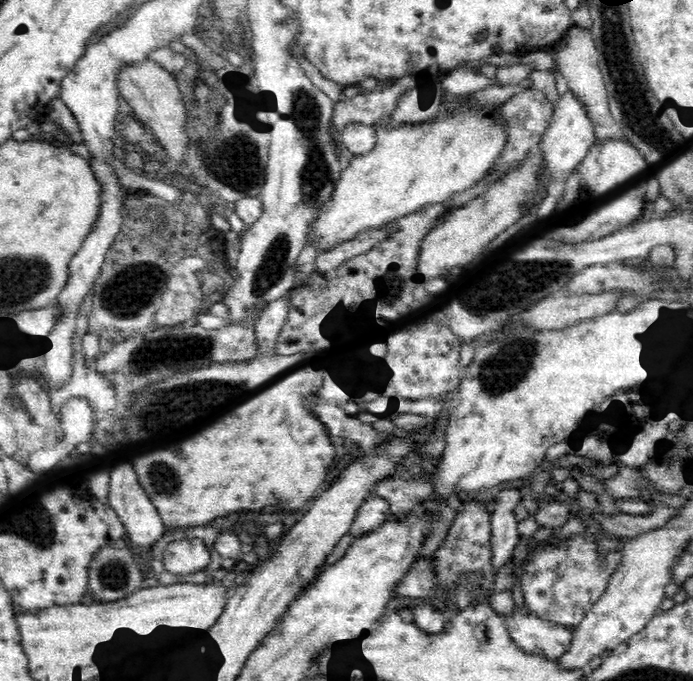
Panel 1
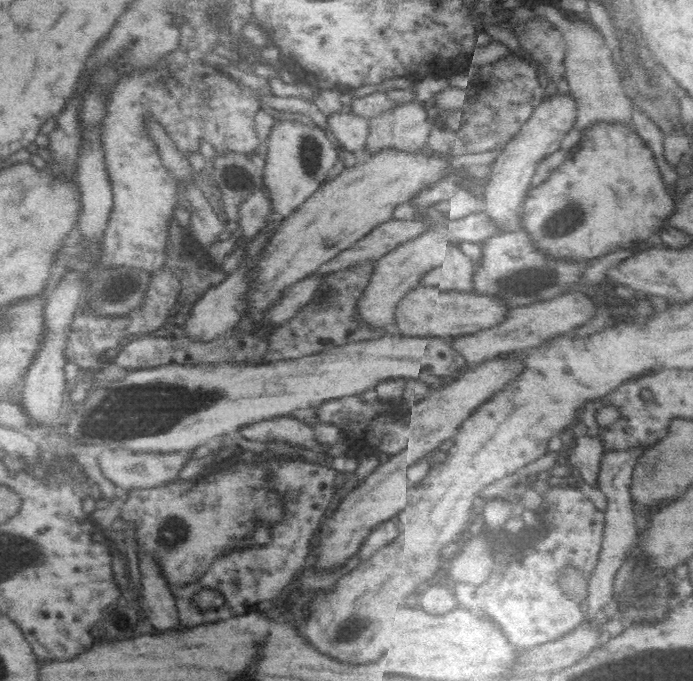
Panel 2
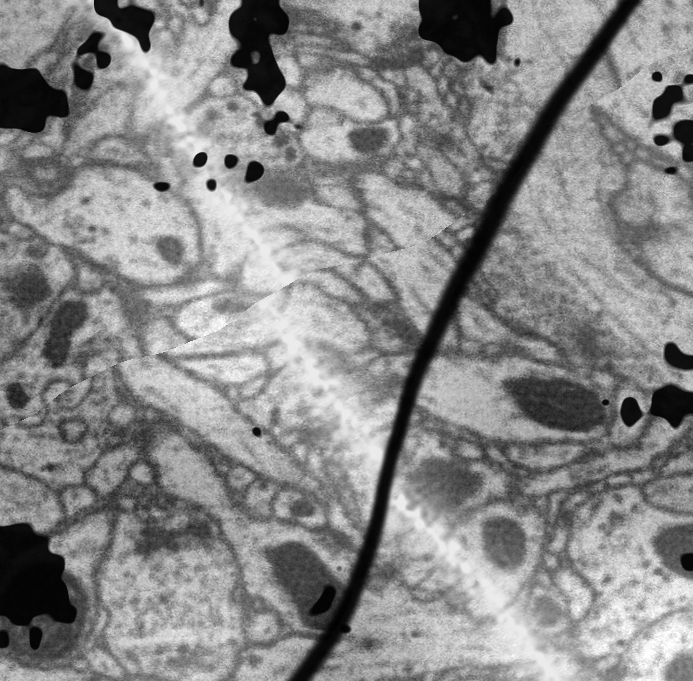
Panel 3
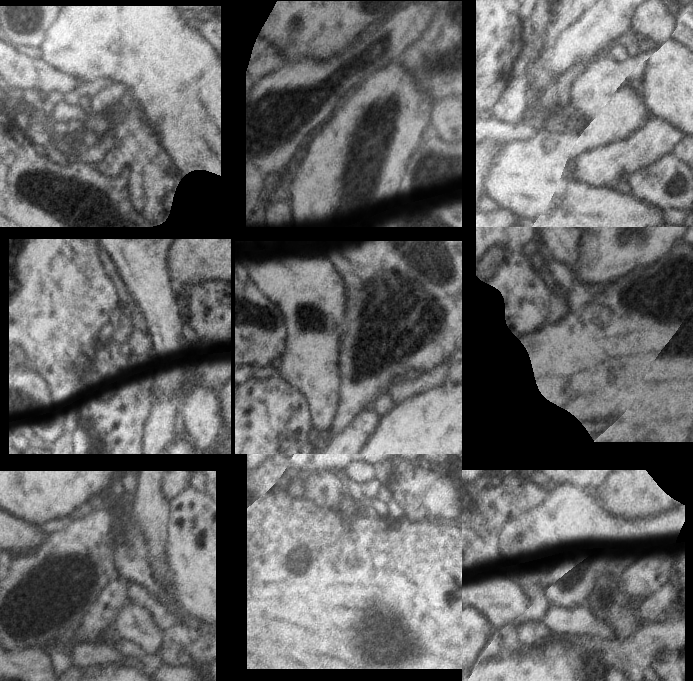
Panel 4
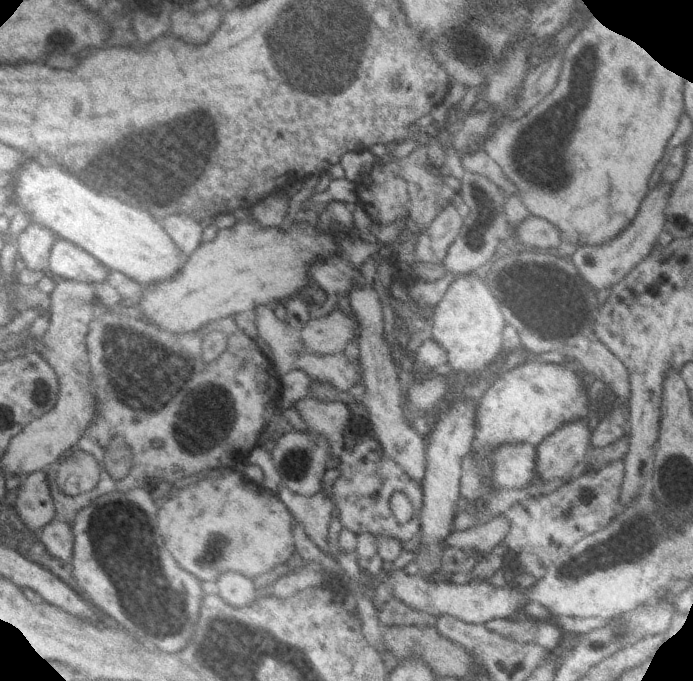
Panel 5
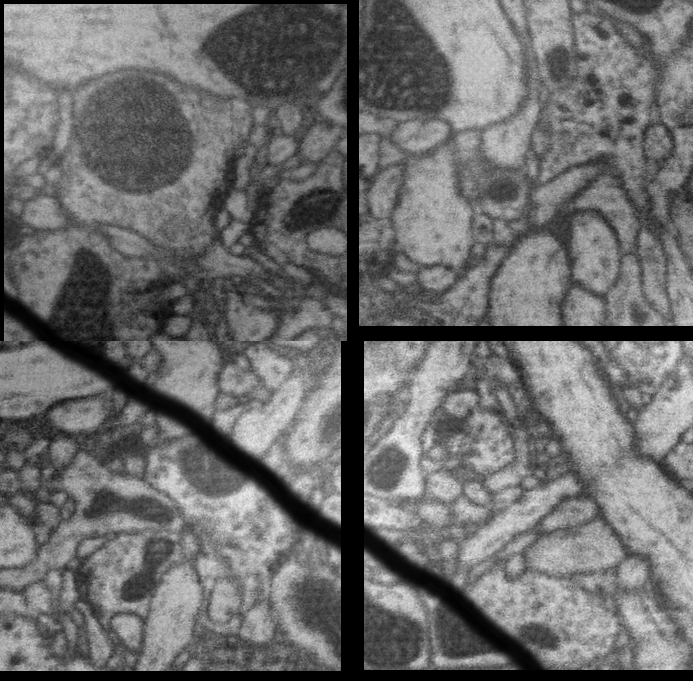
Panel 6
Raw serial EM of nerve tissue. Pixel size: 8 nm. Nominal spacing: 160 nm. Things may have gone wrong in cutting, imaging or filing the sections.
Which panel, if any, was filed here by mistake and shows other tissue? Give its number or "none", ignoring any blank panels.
none

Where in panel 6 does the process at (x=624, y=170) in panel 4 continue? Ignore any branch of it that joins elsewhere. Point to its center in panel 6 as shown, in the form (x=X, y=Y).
(x=249, y=328)

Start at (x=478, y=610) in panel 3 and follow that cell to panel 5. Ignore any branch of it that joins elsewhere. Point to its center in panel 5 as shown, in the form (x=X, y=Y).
(x=34, y=504)

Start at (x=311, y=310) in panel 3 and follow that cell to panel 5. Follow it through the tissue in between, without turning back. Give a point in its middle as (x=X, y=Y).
(x=334, y=333)

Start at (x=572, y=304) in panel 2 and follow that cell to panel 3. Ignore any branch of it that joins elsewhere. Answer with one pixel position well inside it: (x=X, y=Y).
(x=236, y=370)

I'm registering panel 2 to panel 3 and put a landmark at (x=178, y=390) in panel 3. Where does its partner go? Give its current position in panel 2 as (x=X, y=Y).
(x=500, y=367)

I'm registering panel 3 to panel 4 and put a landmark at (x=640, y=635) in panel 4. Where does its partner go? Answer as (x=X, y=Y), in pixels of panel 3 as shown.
(x=32, y=175)

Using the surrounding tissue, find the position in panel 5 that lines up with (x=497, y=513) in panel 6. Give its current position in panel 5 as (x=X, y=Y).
(x=359, y=562)

